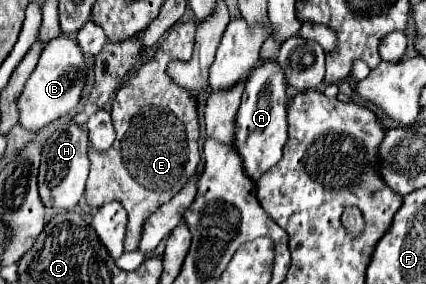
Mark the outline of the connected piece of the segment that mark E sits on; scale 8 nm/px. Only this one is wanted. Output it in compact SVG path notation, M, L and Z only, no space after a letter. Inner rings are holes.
M187 21L183 25L175 25L163 39L161 47L155 51L151 59L147 59L135 73L135 77L123 85L115 99L113 99L113 125L117 131L117 139L113 147L107 151L107 155L99 155L93 149L89 149L91 159L91 171L85 185L85 199L91 207L101 207L109 201L119 201L127 215L127 239L125 239L125 251L139 249L139 237L143 233L143 225L147 223L147 217L155 213L163 203L167 203L173 195L177 195L183 185L197 173L197 165L201 163L201 155L198 140L200 137L199 114L197 100L185 89L179 89L165 73L165 67L171 59L189 59L195 47L195 33L197 25L195 21Z

